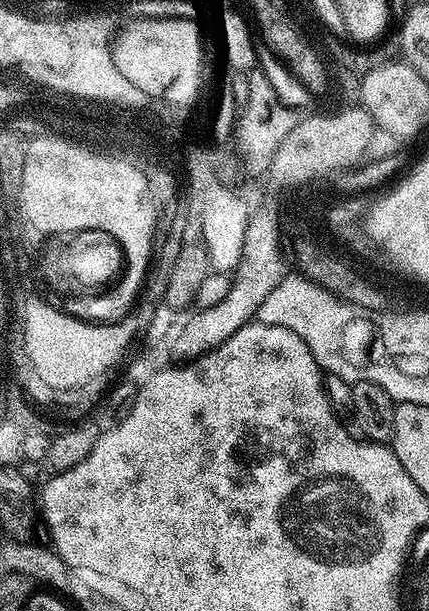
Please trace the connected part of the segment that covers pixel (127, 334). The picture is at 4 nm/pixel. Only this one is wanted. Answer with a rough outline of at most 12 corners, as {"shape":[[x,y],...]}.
{"shape":[[164,216],[144,284],[113,328],[85,327],[48,303],[25,303],[29,352],[58,387],[103,372],[164,300],[182,244]]}

